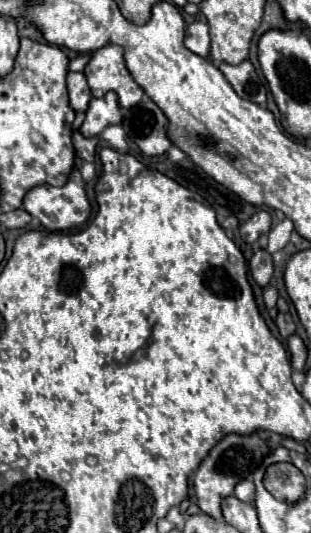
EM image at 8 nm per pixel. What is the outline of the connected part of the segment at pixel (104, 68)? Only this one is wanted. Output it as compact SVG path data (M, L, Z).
M107 45L93 53L91 61L83 69L93 97L103 97L107 91L115 91L121 107L137 105L143 97L143 89L133 81L123 61L123 49L119 45Z

